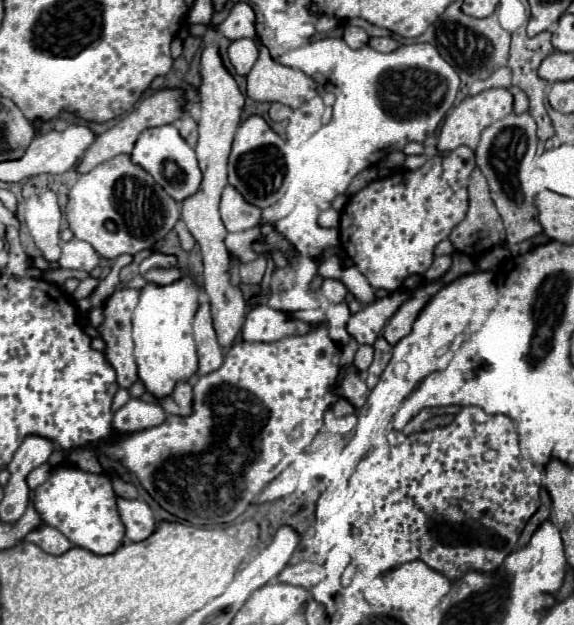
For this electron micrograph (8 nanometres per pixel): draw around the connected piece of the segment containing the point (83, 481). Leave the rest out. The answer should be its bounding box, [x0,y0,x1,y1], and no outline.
[33,465,125,555]

